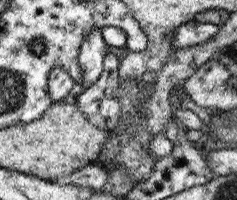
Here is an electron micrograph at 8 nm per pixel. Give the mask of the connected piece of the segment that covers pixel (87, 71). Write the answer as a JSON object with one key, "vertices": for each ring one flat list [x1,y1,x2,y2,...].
{"vertices":[[101,28,89,30,81,42,78,56,79,66,83,77,79,83,85,88,95,86,102,75,103,63,110,47,107,46,101,34]]}

